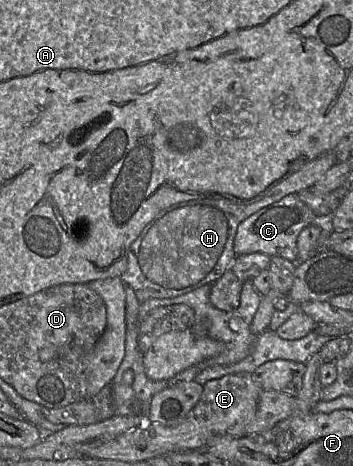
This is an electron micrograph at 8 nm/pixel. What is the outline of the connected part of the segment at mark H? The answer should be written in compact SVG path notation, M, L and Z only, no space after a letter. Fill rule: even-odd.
M323 153L305 163L299 170L274 186L263 198L252 203L239 203L228 198L202 198L181 202L165 210L151 224L147 225L128 250L127 269L120 276L125 285L130 286L139 301L152 298L170 298L190 292L220 278L236 257L234 238L239 224L258 210L281 200L291 193L310 189L317 179L337 162L335 153Z

